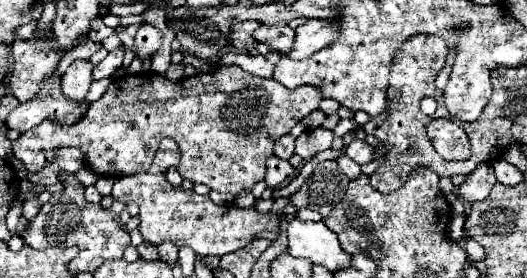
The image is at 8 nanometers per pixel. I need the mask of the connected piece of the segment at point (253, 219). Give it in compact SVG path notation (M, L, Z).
M163 139L159 151L155 154L155 163L147 173L119 177L113 183L113 197L123 203L139 205L139 231L143 241L159 245L163 241L173 241L177 247L189 245L199 255L223 255L237 249L243 249L247 243L255 239L261 231L279 229L277 215L257 213L253 207L241 209L237 205L215 205L209 195L197 195L195 191L183 191L181 187L173 187L165 179L165 171L177 166L181 158L179 147L171 139Z

